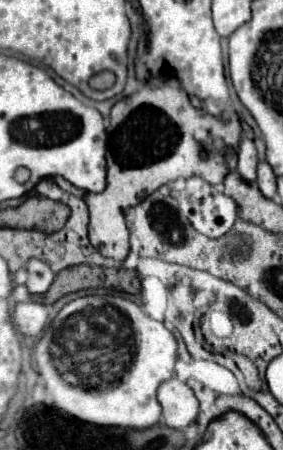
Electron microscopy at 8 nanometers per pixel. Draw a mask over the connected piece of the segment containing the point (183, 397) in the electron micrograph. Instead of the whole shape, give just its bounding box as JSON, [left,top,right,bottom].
[157,378,199,428]

